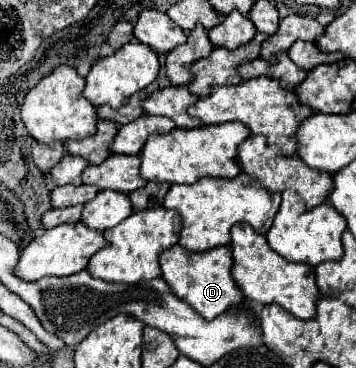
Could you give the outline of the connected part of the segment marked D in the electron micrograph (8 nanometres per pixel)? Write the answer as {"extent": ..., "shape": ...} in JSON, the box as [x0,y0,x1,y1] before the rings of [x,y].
{"extent":[160,245,246,319],"shape":[[[174,245],[172,249],[164,251],[160,255],[160,267],[162,267],[162,279],[170,285],[172,293],[186,301],[198,315],[204,319],[214,319],[228,309],[246,305],[246,299],[238,285],[234,285],[234,279],[230,277],[230,247],[216,247],[206,253],[192,253],[180,245]]]}

